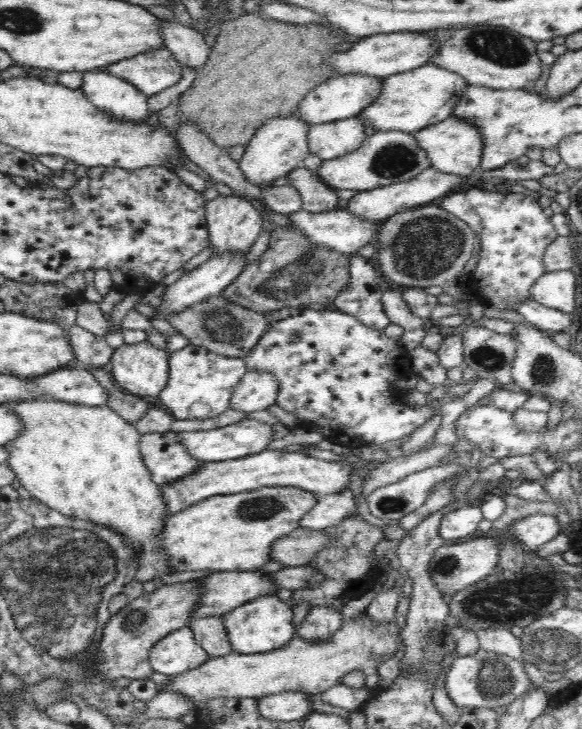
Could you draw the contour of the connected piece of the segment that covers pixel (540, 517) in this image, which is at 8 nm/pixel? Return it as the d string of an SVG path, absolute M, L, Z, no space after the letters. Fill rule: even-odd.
M530 514L522 520L514 521L508 532L511 538L519 540L528 552L535 552L544 542L552 540L560 534L558 518L545 516L544 514Z

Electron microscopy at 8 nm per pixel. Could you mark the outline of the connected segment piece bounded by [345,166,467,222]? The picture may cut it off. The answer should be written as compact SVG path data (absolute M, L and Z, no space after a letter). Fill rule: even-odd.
M428 167L412 180L398 182L390 186L378 187L368 191L357 191L348 201L346 210L354 216L369 220L370 222L381 222L390 218L393 214L402 212L409 208L432 204L436 199L456 190L464 190L467 187L467 177L457 174L444 174L435 168Z

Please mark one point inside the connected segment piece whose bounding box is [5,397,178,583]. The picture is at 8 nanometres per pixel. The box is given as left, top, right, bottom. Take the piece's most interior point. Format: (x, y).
(83, 461)

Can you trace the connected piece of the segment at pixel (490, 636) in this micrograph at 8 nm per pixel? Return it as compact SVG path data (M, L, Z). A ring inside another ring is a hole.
M480 629L477 632L479 646L484 650L496 654L510 656L516 660L523 660L523 646L520 637L512 635L509 630L502 629Z

